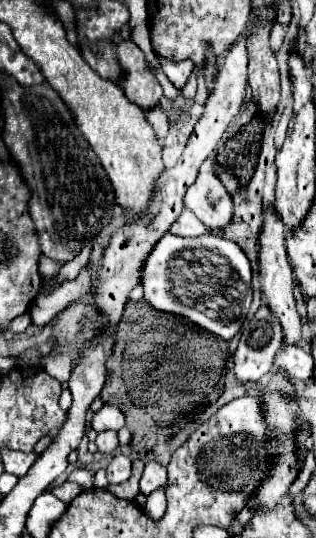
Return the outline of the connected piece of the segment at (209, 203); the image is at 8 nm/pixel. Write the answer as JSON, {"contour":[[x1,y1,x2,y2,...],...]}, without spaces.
{"contour":[[206,159,200,167,198,179,188,189,184,203,192,209,206,227,226,227,232,221,232,197,216,175,216,161]]}

